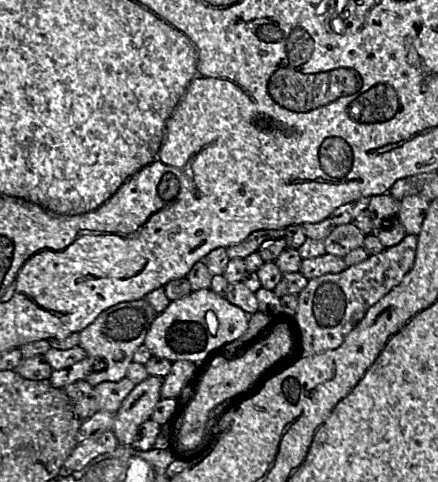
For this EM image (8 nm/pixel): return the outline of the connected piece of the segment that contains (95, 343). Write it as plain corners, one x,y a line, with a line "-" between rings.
145,298
120,302
104,310
80,334
79,345
86,351
87,356
101,360
105,368
94,371
85,380
93,387
104,381
120,381
126,377
129,364
133,361
136,349
144,344
144,339
157,313

